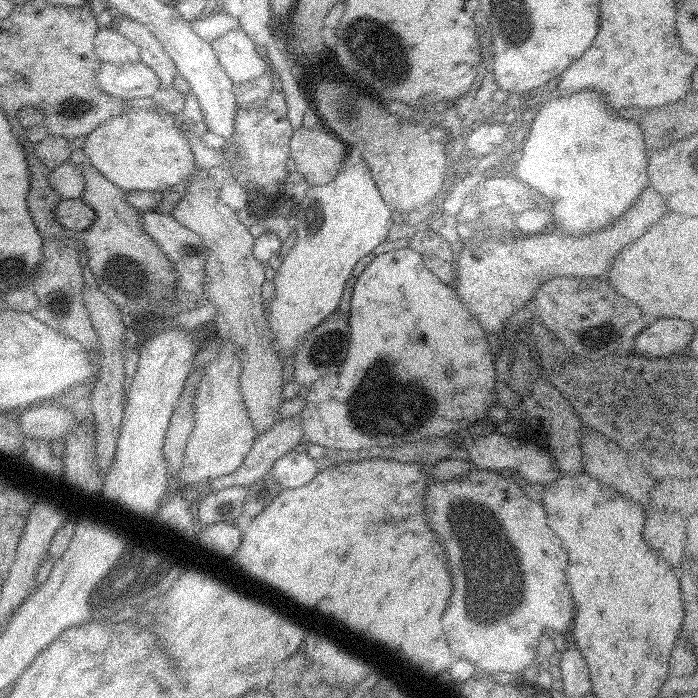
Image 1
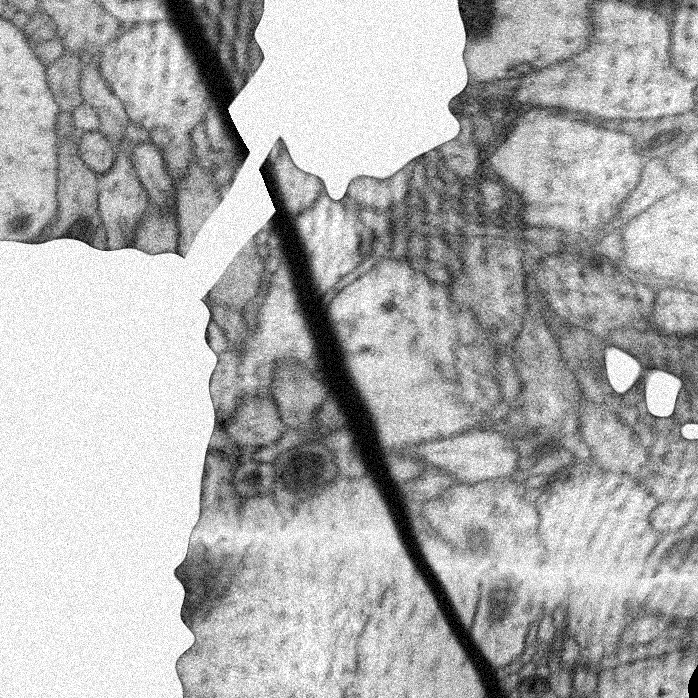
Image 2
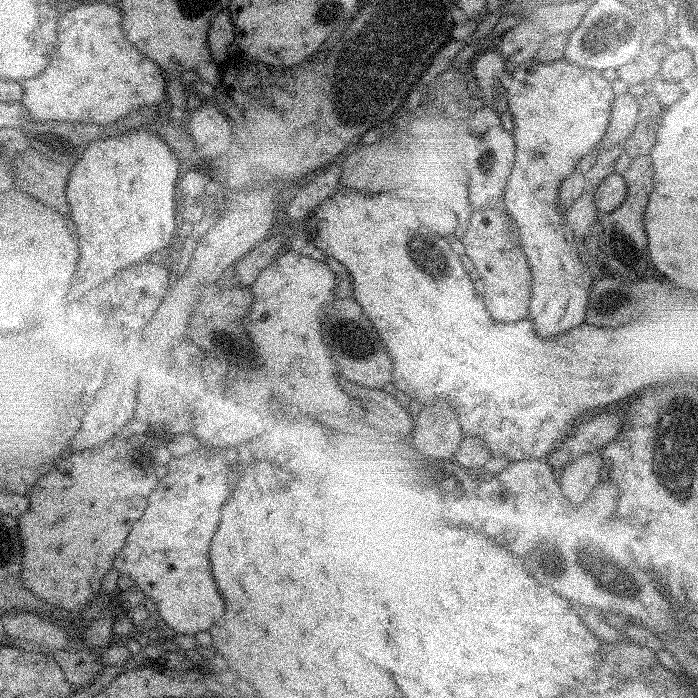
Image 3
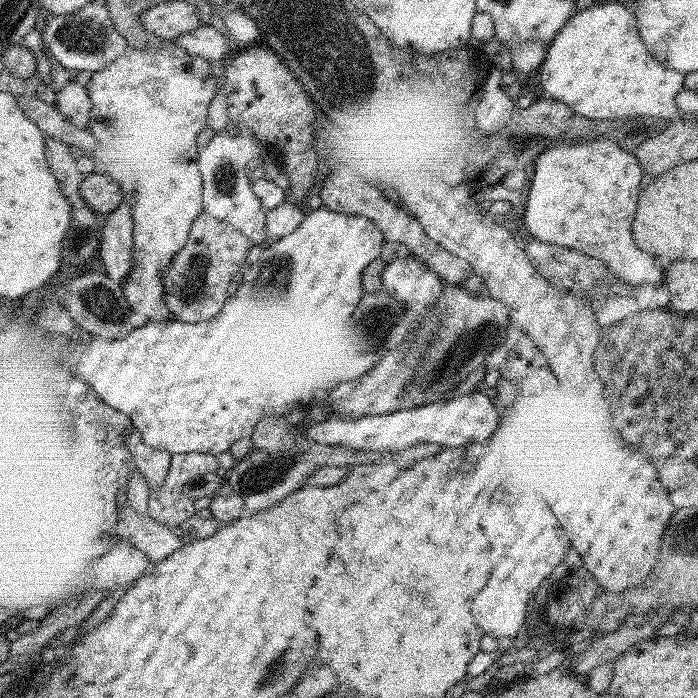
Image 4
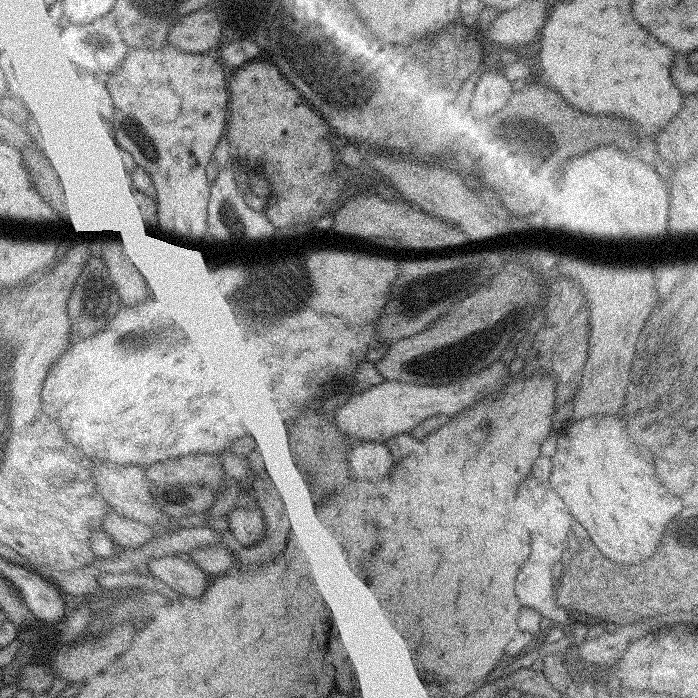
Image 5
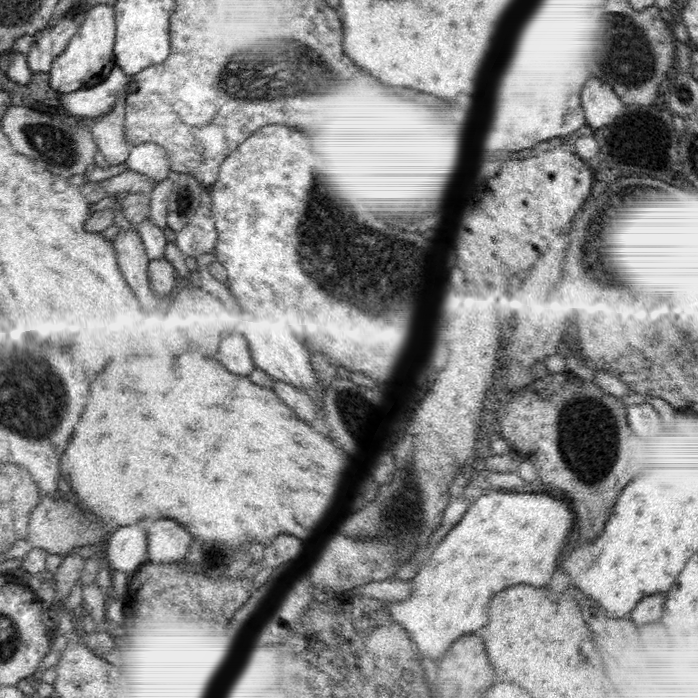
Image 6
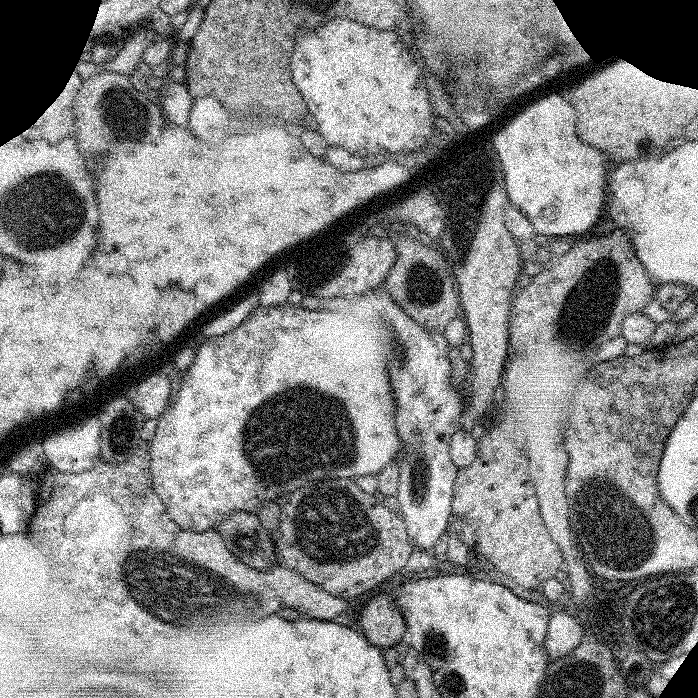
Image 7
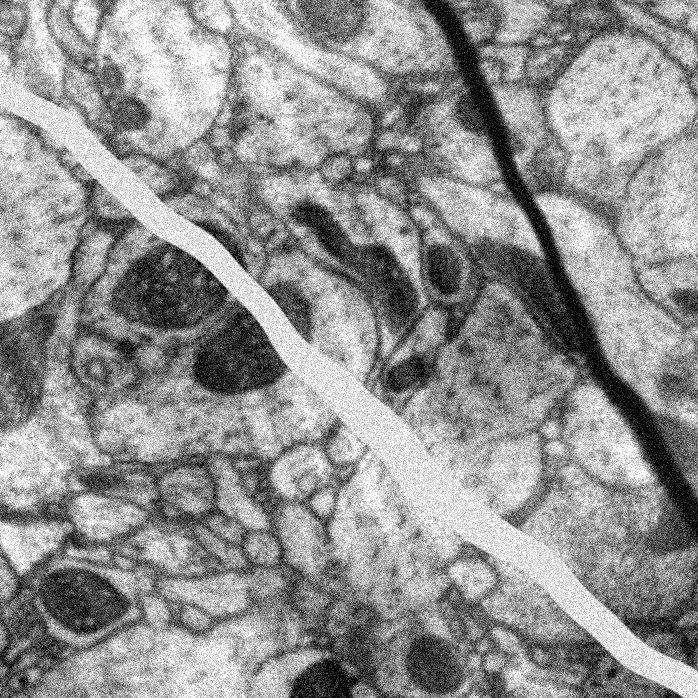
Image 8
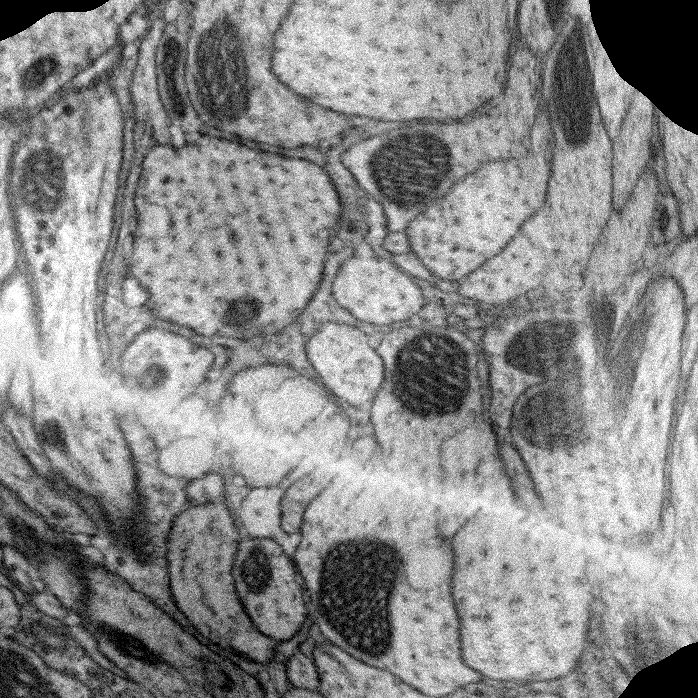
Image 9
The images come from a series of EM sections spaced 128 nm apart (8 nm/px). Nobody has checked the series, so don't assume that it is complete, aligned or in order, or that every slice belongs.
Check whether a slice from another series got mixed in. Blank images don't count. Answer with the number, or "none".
9

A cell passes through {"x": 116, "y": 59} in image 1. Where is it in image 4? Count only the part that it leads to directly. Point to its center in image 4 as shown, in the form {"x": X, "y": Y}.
{"x": 167, "y": 20}

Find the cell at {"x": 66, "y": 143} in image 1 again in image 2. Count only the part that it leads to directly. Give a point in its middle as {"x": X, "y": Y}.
{"x": 64, "y": 76}

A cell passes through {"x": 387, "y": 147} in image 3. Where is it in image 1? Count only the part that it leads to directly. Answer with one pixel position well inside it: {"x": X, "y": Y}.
{"x": 320, "y": 156}

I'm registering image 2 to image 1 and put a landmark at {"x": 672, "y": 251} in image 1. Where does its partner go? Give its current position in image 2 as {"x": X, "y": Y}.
{"x": 673, "y": 227}

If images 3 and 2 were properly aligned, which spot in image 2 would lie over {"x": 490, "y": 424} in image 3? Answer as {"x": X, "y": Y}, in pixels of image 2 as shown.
{"x": 246, "y": 408}

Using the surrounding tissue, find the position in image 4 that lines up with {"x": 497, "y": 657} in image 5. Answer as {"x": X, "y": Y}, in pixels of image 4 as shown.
{"x": 452, "y": 676}

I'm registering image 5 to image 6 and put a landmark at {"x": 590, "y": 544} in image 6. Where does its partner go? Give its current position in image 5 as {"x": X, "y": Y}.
{"x": 617, "y": 136}

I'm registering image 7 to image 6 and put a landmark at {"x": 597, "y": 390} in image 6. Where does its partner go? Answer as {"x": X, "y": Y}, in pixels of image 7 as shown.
{"x": 587, "y": 342}

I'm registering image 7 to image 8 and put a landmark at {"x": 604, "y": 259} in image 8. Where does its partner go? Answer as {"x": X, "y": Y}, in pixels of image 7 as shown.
{"x": 563, "y": 136}

